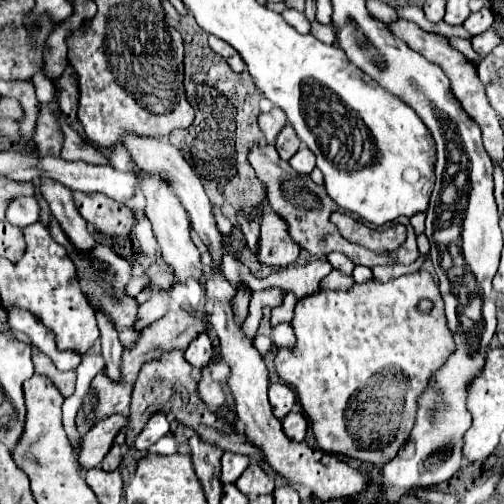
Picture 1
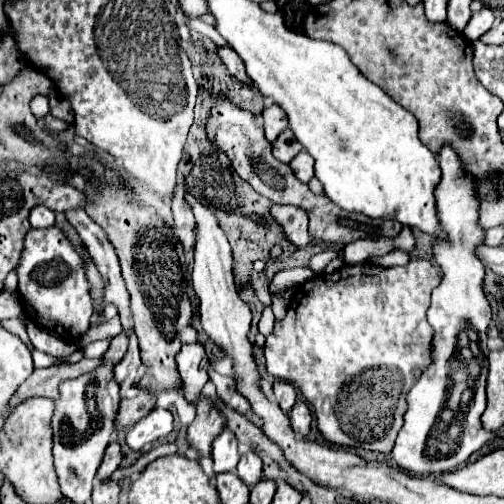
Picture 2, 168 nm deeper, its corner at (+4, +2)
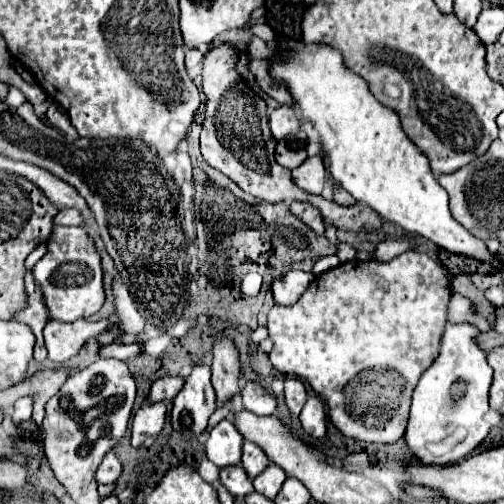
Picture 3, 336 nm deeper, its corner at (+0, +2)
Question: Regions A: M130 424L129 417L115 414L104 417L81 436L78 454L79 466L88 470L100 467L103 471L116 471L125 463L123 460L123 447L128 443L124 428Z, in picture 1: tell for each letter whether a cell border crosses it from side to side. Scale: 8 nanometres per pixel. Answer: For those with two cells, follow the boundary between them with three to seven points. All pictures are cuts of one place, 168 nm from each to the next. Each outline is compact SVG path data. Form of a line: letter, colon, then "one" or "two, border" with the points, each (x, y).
A: two, border (124, 430), (121, 430), (116, 435), (111, 447), (99, 463), (100, 466)

